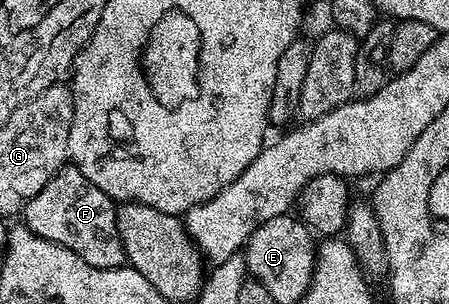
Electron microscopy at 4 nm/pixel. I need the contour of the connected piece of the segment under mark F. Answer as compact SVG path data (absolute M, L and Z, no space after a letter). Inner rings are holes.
M65 164L46 188L24 205L22 222L30 232L82 256L86 264L109 270L126 262L116 228L116 207L117 203L108 198L102 188L94 188L77 166Z

